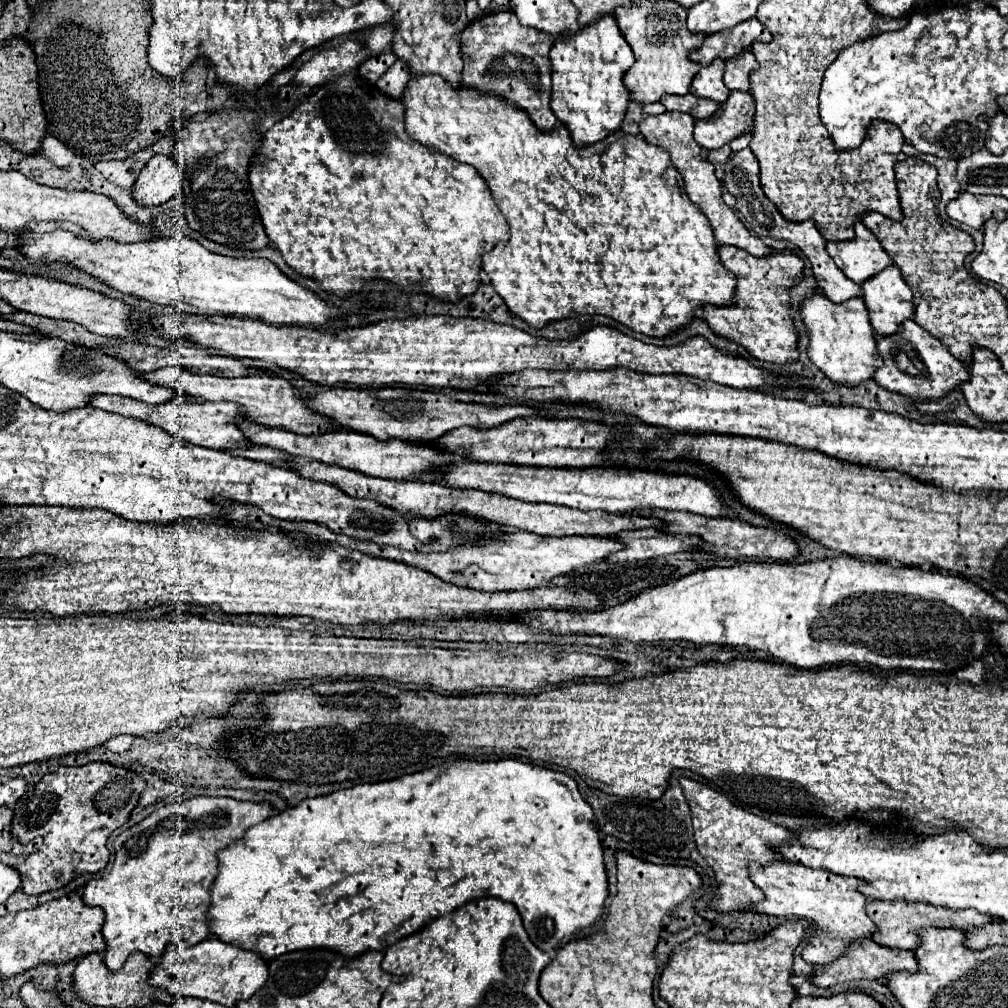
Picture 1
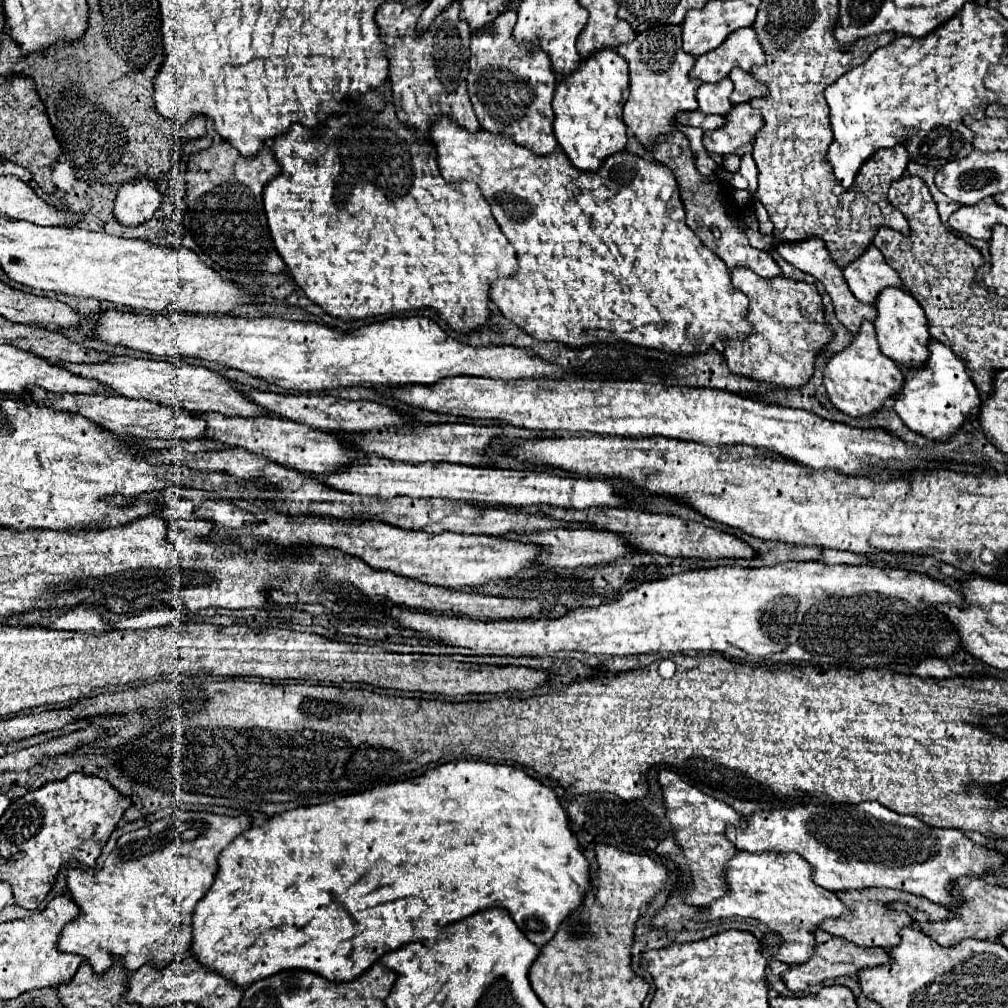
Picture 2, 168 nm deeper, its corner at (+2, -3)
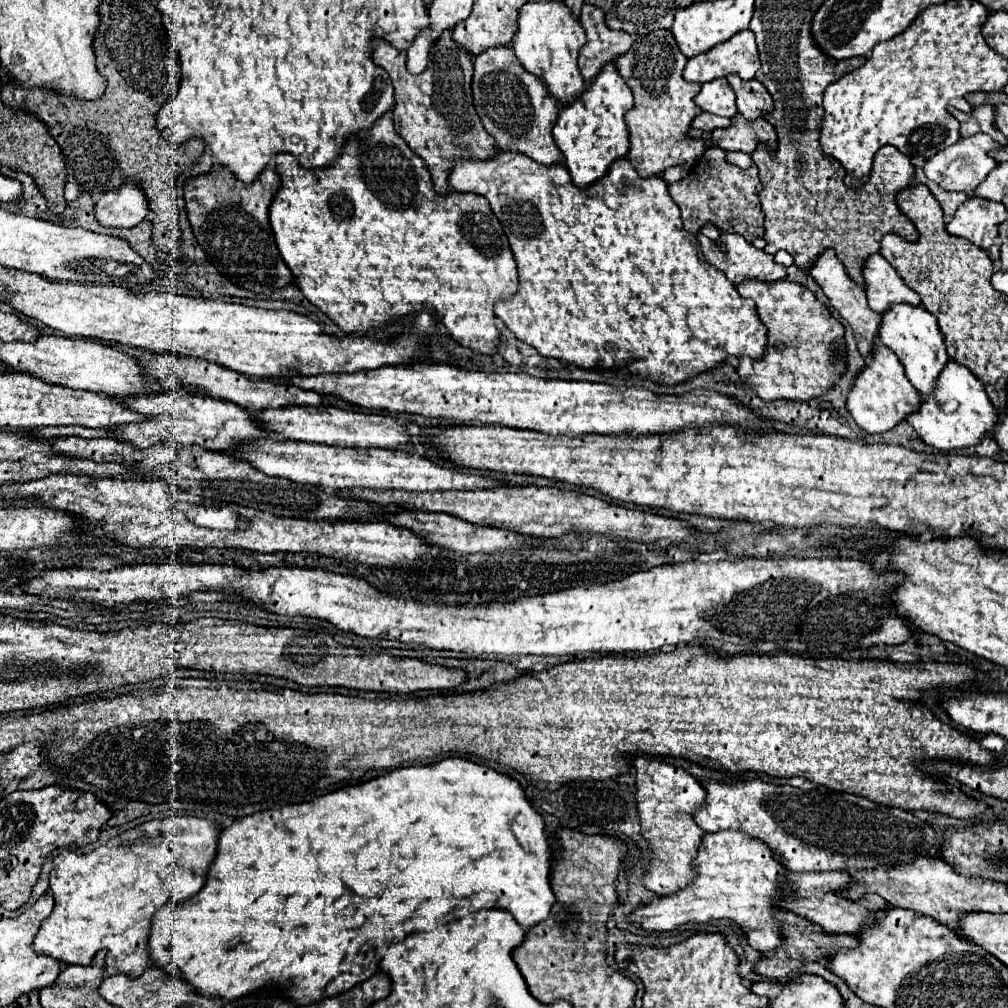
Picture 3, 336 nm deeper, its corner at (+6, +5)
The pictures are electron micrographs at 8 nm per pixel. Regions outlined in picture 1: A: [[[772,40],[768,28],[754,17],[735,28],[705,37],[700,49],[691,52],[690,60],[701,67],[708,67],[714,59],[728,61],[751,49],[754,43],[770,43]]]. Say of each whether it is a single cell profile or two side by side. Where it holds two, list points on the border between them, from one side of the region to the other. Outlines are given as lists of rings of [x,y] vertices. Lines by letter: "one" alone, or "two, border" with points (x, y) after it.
A: one

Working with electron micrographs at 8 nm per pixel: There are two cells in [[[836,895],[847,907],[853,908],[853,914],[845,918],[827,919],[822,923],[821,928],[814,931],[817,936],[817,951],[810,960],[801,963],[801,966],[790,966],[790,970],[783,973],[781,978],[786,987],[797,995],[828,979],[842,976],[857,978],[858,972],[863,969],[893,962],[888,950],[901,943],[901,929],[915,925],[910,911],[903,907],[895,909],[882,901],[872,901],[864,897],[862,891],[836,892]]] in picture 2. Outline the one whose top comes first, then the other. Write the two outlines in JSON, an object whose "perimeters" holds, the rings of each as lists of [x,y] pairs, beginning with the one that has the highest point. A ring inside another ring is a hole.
{"perimeters":[[[[862,891],[836,892],[836,895],[847,907],[853,908],[853,914],[845,918],[827,919],[825,923],[822,923],[821,929],[831,935],[836,935],[836,937],[843,937],[858,947],[893,949],[901,943],[900,930],[915,925],[915,920],[911,917],[910,911],[903,907],[895,909],[892,905],[886,905],[882,901],[872,901],[872,899],[864,897]]],[[[821,928],[815,930],[814,935],[817,936],[817,951],[813,953],[810,960],[801,963],[801,966],[790,966],[790,970],[783,973],[781,977],[786,987],[797,995],[801,995],[809,987],[828,979],[842,976],[857,978],[858,972],[863,971],[863,969],[879,967],[893,962],[893,958],[887,949],[858,947],[855,943],[847,941],[843,937],[831,935]]]]}

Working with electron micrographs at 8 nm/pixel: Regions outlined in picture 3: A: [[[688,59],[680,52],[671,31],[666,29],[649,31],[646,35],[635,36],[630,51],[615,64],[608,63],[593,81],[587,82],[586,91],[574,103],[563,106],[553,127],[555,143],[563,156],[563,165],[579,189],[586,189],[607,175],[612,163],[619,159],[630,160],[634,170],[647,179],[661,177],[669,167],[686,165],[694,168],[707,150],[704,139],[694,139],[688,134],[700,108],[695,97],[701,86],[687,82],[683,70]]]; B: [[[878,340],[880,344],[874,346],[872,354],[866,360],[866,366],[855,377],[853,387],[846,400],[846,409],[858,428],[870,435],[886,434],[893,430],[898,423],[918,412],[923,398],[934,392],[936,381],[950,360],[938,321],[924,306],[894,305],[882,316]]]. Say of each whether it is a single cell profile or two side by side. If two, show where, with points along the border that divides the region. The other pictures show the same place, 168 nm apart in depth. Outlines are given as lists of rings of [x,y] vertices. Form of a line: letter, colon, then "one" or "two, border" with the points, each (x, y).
A: two, border (615, 64), (633, 99), (633, 106), (624, 116), (630, 143), (627, 157)
B: two, border (879, 344), (887, 346), (892, 351), (904, 368), (906, 378), (923, 397)

